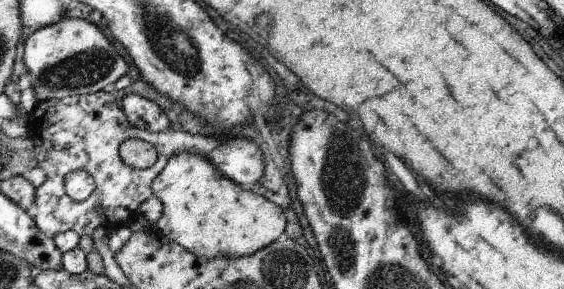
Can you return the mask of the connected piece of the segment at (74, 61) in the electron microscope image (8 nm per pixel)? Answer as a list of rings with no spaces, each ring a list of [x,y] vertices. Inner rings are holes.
[[[68,18],[31,34],[23,46],[23,62],[31,74],[32,88],[42,105],[45,100],[87,95],[115,84],[131,71],[120,50],[118,43],[103,36],[95,24],[83,18]]]

